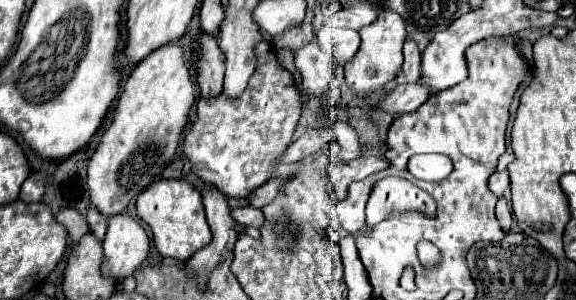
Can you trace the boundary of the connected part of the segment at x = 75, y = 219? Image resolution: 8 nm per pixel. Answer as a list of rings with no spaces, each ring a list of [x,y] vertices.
[[[62,209],[62,211],[56,215],[56,221],[62,223],[62,225],[68,229],[68,235],[70,235],[70,239],[72,239],[74,243],[78,243],[80,237],[90,231],[86,219],[84,219],[76,209]]]

